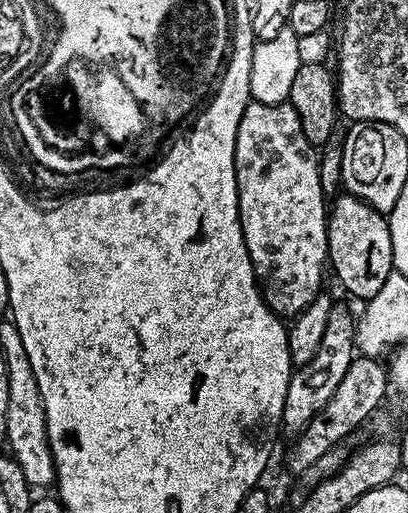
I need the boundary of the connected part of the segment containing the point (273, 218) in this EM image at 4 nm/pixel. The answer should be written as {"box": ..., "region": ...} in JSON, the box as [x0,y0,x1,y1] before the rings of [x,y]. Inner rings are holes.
{"box":[236,101,329,321],"region":[[[250,101],[246,105],[246,113],[242,113],[242,121],[238,123],[236,188],[242,233],[264,304],[276,315],[291,321],[322,293],[324,267],[326,271],[329,266],[329,208],[320,184],[318,151],[306,133],[302,133],[302,121],[291,103],[262,105]]]}

